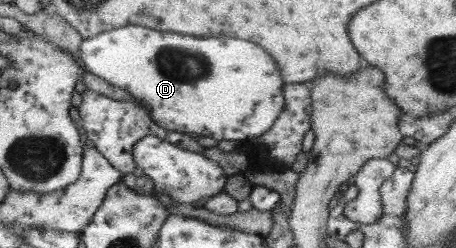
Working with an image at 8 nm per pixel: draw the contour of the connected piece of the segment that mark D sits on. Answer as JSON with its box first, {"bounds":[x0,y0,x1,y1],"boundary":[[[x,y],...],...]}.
{"bounds":[79,26,285,142],"boundary":[[[123,26],[83,39],[79,62],[84,70],[113,86],[124,88],[130,96],[149,108],[152,123],[167,131],[191,137],[203,136],[219,141],[246,142],[261,137],[285,109],[283,80],[273,58],[257,44],[241,38],[197,38],[165,34],[143,26]]]}

